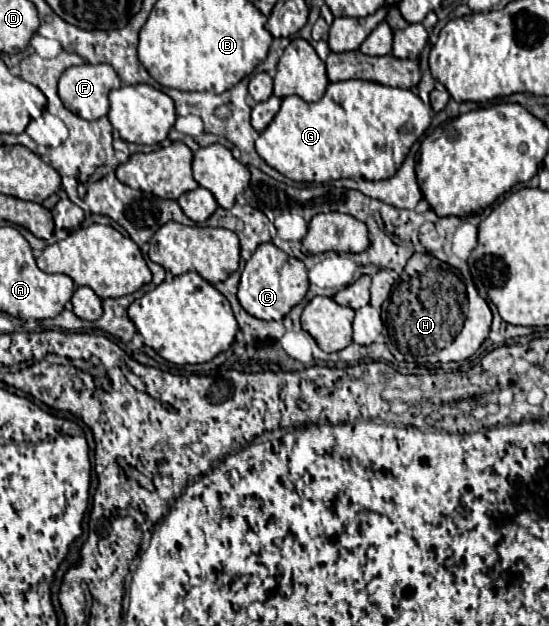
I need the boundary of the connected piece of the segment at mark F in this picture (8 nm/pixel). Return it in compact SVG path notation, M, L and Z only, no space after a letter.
M83 63L79 67L69 67L59 79L59 97L63 105L87 119L99 119L109 111L109 91L121 85L115 69L111 65Z

